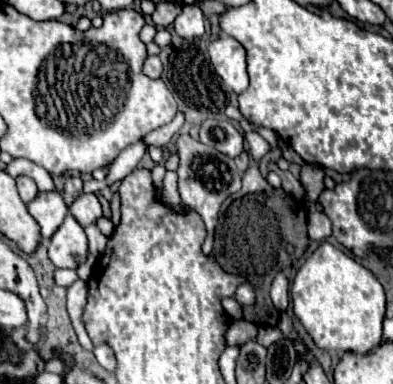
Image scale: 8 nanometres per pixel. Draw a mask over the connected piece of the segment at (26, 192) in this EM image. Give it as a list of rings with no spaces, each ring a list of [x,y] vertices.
[[[20,176],[20,178],[16,178],[16,184],[18,184],[20,198],[22,198],[26,204],[32,202],[32,198],[36,198],[36,194],[38,194],[38,186],[36,186],[36,182],[34,182],[32,178]]]

